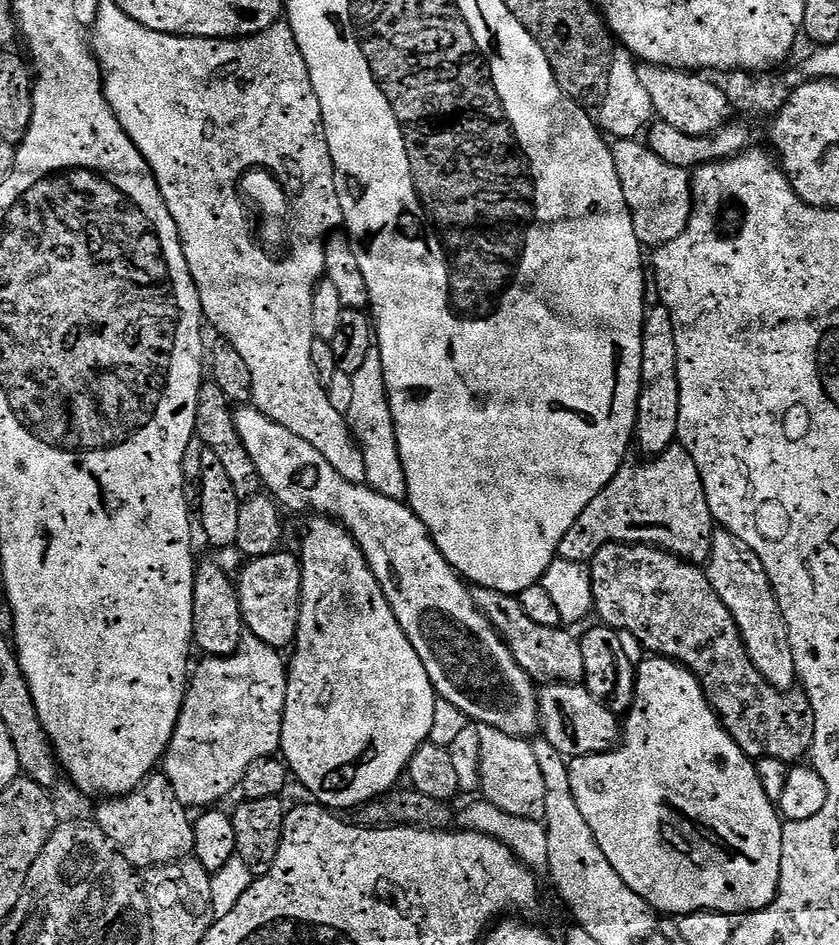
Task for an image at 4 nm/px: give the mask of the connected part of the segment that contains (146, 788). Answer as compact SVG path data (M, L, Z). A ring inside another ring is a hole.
M153 774L133 792L105 799L101 804L104 805L94 815L95 823L99 824L106 838L113 840L118 850L126 854L126 862L136 869L156 868L195 853L193 817L189 809L178 802L178 794L174 794L174 786L170 786L167 776Z

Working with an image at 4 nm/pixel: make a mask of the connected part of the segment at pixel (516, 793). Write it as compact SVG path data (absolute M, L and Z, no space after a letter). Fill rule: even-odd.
M486 724L478 726L481 735L480 792L485 801L524 819L543 821L546 812L546 785L531 743L525 737L505 734Z

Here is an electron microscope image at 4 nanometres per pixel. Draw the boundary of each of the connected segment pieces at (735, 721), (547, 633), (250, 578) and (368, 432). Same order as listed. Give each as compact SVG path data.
M607 544L598 550L598 554L594 554L590 565L594 612L596 616L600 615L599 623L629 637L632 635L645 648L645 653L675 660L677 664L691 670L698 678L706 698L712 703L720 725L752 761L778 758L800 762L811 753L814 742L812 700L802 690L784 691L764 680L747 654L734 615L730 614L730 610L715 593L703 567L683 560L663 547L650 544Z
M473 587L471 593L476 609L493 624L496 632L506 642L510 654L514 654L518 666L522 666L522 670L526 670L532 680L554 684L580 684L583 681L582 646L575 635L572 637L568 633L571 631L567 627L538 626L538 622L526 618L519 599L507 596L505 592Z
M281 550L265 557L249 559L238 573L236 593L245 629L251 635L277 650L284 650L287 644L289 647L295 641L302 594L300 557L295 551Z
M373 350L367 356L365 364L352 377L354 391L350 398L350 410L346 419L348 431L356 439L359 445L358 451L366 462L366 483L378 494L386 494L386 498L404 500L408 494L406 470L402 468L402 458L398 452L394 414L390 414L386 374L382 370L379 351Z

